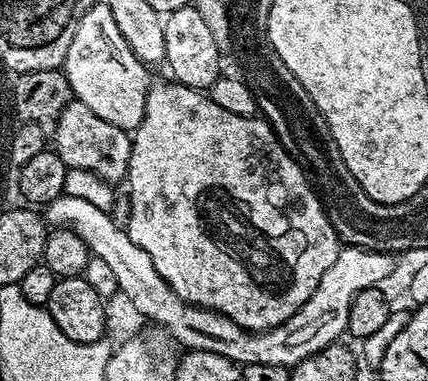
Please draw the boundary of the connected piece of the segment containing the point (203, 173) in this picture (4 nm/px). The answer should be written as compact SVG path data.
M176 81L168 82L169 83L154 82L152 86L150 86L149 92L147 93L147 105L143 113L143 121L139 121L137 130L132 132L131 135L133 148L131 149L131 157L129 158L129 174L127 176L127 184L129 183L129 196L127 196L127 202L129 204L127 230L131 241L135 241L135 245L139 245L139 249L143 249L143 253L147 253L147 257L151 257L151 265L155 265L159 277L163 277L163 281L167 281L167 285L171 285L171 289L175 289L175 293L179 293L179 297L184 303L192 303L194 307L206 307L208 311L218 311L219 314L227 316L231 321L235 321L240 327L246 327L249 331L269 331L272 327L283 325L283 321L287 321L287 317L294 315L294 313L313 296L315 289L319 285L319 277L323 277L323 273L327 273L327 269L331 269L332 263L335 262L335 257L339 250L339 240L335 229L331 225L326 208L323 206L322 200L319 198L317 192L313 190L305 172L301 170L296 159L285 152L285 146L278 141L276 133L273 132L273 126L271 126L266 119L258 117L257 115L230 113L227 109L215 105L215 101L209 98L208 94L196 91L190 87L185 87L183 84Z

